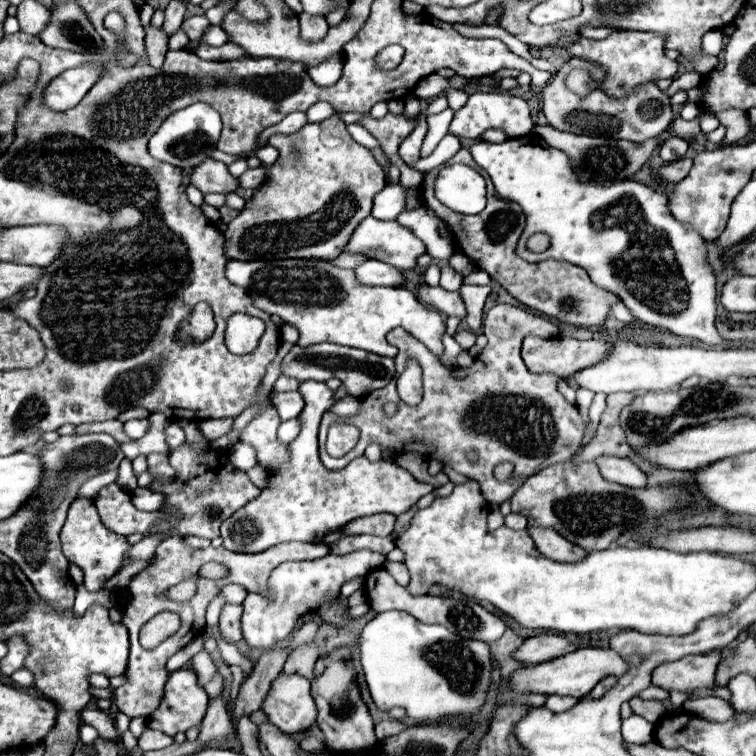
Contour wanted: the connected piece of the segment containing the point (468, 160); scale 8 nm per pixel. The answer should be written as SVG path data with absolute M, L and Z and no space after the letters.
M460 148L460 150L458 150L458 154L456 154L454 158L450 158L450 160L448 160L448 164L454 164L454 162L460 162L460 164L466 164L466 166L472 166L472 168L478 168L478 166L474 164L472 154L470 154L470 150L468 150L468 148Z

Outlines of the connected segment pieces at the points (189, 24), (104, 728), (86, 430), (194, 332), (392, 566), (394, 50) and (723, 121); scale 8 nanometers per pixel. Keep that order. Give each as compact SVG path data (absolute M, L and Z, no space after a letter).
M202 14L202 16L186 18L184 24L182 24L182 28L186 30L186 34L188 34L190 40L200 40L202 34L204 34L204 30L206 30L208 26L210 26L210 22L208 22L208 18L206 18L204 14Z
M82 708L82 710L80 710L80 718L84 718L84 722L86 722L86 724L94 726L102 738L112 738L112 740L120 742L118 730L114 728L114 720L112 720L106 712L102 712L102 710Z
M118 420L90 422L90 424L80 424L80 426L78 426L78 434L90 434L90 432L104 432L104 434L110 434L110 436L112 436L116 442L120 442L120 444L130 442L130 438L128 438L126 432L124 432L122 422L118 422Z
M200 302L192 314L184 320L182 324L182 330L178 334L178 340L184 342L188 338L192 340L206 340L212 332L214 332L214 318L212 318L212 308L206 304L206 302Z
M386 562L384 568L394 576L394 580L396 580L398 584L402 584L402 586L408 584L408 580L410 580L410 572L408 572L408 568L406 568L404 562Z
M388 46L388 48L382 48L376 56L376 66L378 68L384 68L384 70L392 70L398 66L398 62L402 60L400 56L400 46Z
M730 109L719 113L709 112L709 114L716 117L720 124L726 128L723 140L726 144L743 139L750 132L750 121L745 111Z

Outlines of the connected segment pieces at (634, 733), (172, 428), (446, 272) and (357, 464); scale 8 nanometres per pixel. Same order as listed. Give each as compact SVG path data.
M632 714L622 720L622 736L626 744L648 744L654 740L654 724Z
M175 421L170 422L166 428L166 440L171 449L184 444L184 430Z
M448 264L442 266L442 280L440 280L440 286L442 286L444 290L458 290L458 288L462 286L462 282L464 282L464 278L462 278L458 272L454 272Z
M306 380L298 388L304 396L304 410L300 414L302 430L290 444L290 462L276 472L270 472L268 488L258 498L236 510L222 524L224 548L232 552L264 552L280 542L322 542L328 530L340 530L354 518L390 512L402 514L412 508L424 494L432 492L430 484L418 482L408 470L388 460L370 462L366 456L352 460L342 470L326 470L318 458L318 426L322 414L334 404L332 390L324 382Z

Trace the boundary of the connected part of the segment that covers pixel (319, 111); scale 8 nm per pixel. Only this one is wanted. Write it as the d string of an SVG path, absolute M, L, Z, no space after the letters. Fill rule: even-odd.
M316 102L316 104L306 112L308 122L322 122L322 120L334 116L334 114L336 114L336 112L332 110L332 106L328 106L328 102Z

